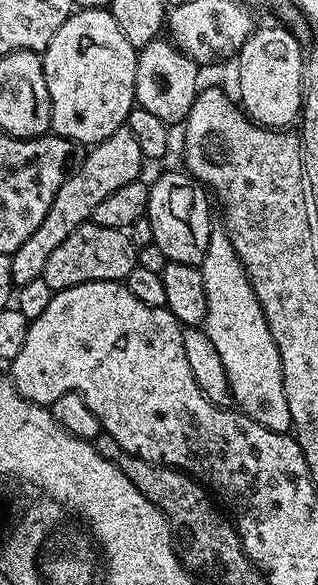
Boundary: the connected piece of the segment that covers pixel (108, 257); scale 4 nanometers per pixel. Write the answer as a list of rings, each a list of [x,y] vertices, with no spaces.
[[[87,223],[76,227],[76,231],[72,231],[72,235],[68,235],[68,239],[64,239],[64,243],[52,251],[41,276],[48,287],[57,291],[93,281],[125,282],[135,264],[136,247],[123,230]]]

